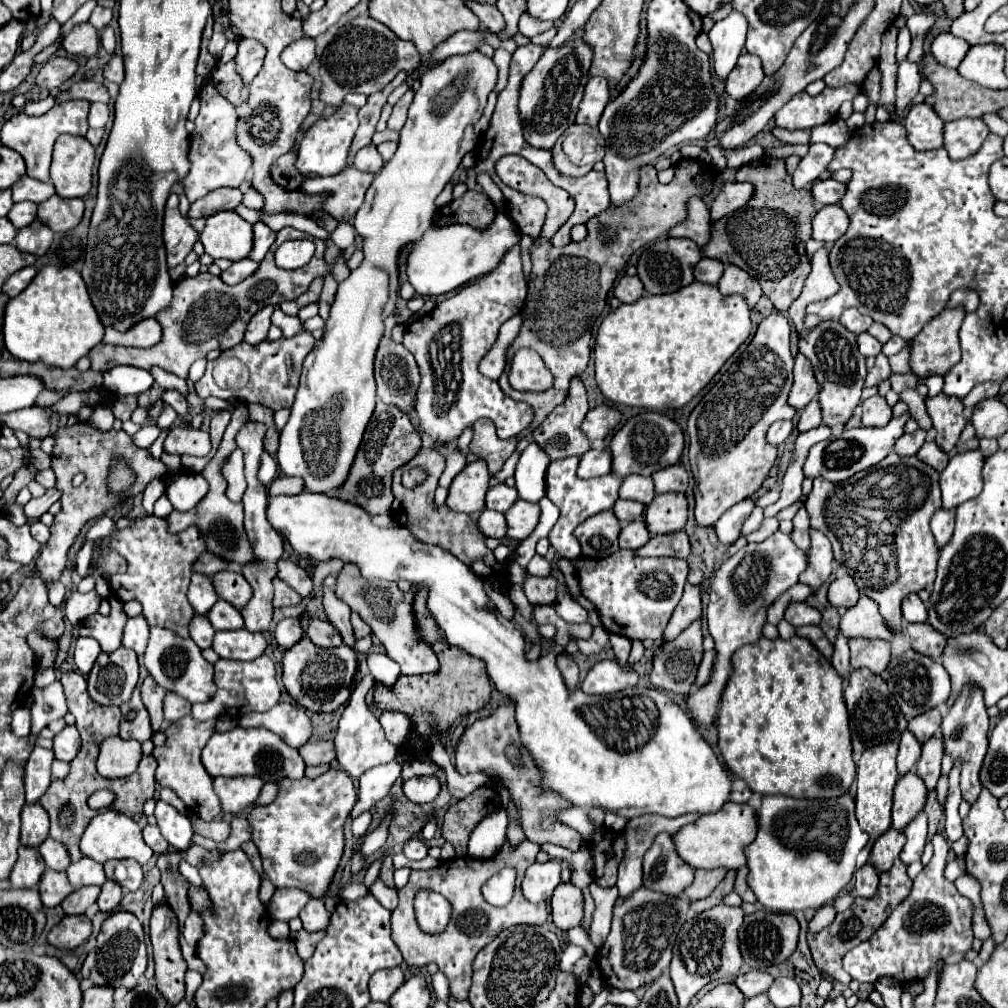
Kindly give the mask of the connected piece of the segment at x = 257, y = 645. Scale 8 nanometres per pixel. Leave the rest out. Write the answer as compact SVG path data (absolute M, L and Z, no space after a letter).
M247 629L237 631L217 631L213 639L213 649L219 657L251 661L263 655L267 639L263 633L251 633Z

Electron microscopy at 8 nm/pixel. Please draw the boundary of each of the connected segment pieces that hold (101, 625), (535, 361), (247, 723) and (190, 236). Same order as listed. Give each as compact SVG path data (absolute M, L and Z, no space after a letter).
M109 595L109 605L111 605L109 615L93 613L79 627L81 637L93 637L101 645L101 649L107 653L121 647L121 633L123 633L125 621L127 621L123 603L119 603L119 599L115 599L115 595Z
M519 349L511 361L511 387L517 391L547 391L553 383L551 371L537 351Z
M281 701L271 711L247 713L239 719L241 727L265 727L279 735L289 747L301 749L313 737L313 723L309 715L297 705Z
M171 193L165 205L165 221L163 221L163 243L167 249L169 267L175 267L185 261L195 239L197 239L197 231L179 213L177 193Z

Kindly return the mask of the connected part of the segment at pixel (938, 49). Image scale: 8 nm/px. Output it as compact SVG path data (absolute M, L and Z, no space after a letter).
M951 33L937 35L931 45L931 53L945 67L959 67L959 63L967 55L967 51L969 51L969 43Z

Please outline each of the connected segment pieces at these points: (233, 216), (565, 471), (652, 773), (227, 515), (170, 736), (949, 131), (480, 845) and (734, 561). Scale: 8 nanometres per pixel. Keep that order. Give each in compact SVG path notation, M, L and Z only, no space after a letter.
M219 211L207 219L207 225L201 233L201 243L205 247L205 253L209 253L213 259L229 259L229 261L241 261L251 253L253 247L253 227L243 217L239 217L235 211Z
M567 457L559 459L559 461L551 461L551 465L547 469L547 497L561 509L559 521L555 523L555 527L549 533L549 543L565 559L575 559L575 557L581 555L579 541L573 535L575 527L579 523L583 523L587 517L591 517L595 513L601 513L605 509L611 509L615 505L615 501L619 499L619 487L623 483L623 479L615 473L583 481L576 475L578 464L578 457Z
M323 493L269 497L267 517L275 531L291 543L293 551L311 559L313 565L331 559L341 559L343 563L355 563L363 579L407 579L413 585L425 587L429 591L427 609L437 621L437 627L445 635L447 643L471 657L485 661L485 669L491 683L495 685L495 691L505 699L513 701L515 721L519 725L519 739L521 745L529 751L537 769L541 771L539 787L543 791L553 791L575 807L599 807L603 811L621 813L627 819L649 813L657 813L663 817L679 817L687 813L715 813L729 801L733 781L681 705L677 705L673 699L669 699L663 691L657 691L655 687L643 687L643 691L639 687L627 687L623 689L623 699L621 693L613 693L611 713L611 695L591 697L579 687L575 691L569 691L569 687L565 687L563 683L563 675L555 667L554 652L540 656L535 661L527 661L523 631L511 619L507 619L505 627L483 587L483 581L463 561L455 559L455 555L451 555L449 551L443 551L443 547L413 539L411 531L401 525L379 527L373 523L371 515L363 507Z
M239 403L235 409L233 409L233 415L231 415L231 423L223 435L223 441L217 449L217 455L211 459L211 463L207 463L205 471L201 473L203 479L207 479L209 483L209 491L207 495L195 505L193 511L173 511L169 515L169 531L173 533L179 533L183 529L187 529L189 525L197 525L205 537L205 543L207 543L207 549L231 563L249 563L251 561L251 545L249 545L249 539L245 535L245 529L243 529L243 505L241 503L233 503L227 499L225 495L225 489L227 489L227 481L223 477L223 465L225 465L225 459L227 455L231 455L231 451L235 449L235 435L237 431L241 429L241 425L249 419L247 415L247 407L243 403Z
M192 717L181 718L165 730L167 740L163 747L153 749L153 757L159 763L155 773L157 781L163 787L173 789L177 797L183 803L187 803L187 807L195 811L203 821L213 821L217 815L221 815L219 799L213 791L213 777L207 773L207 769L201 763L201 751L215 733L215 723L216 719L199 722Z
M963 118L949 121L945 123L945 149L949 149L951 159L965 159L965 157L975 155L975 151L979 151L987 135L989 135L989 127L983 123L982 119Z
M503 809L487 815L469 837L469 857L487 859L497 855L507 841L505 829L507 829L507 813Z
M777 531L761 543L747 543L731 559L727 559L715 573L711 585L710 601L707 606L708 630L715 639L717 663L711 681L689 695L689 707L693 717L709 727L715 719L719 697L723 693L725 681L731 675L731 655L745 643L753 643L761 637L761 627L765 623L765 609L791 585L799 581L799 575L807 567L805 551L797 549L789 535Z

